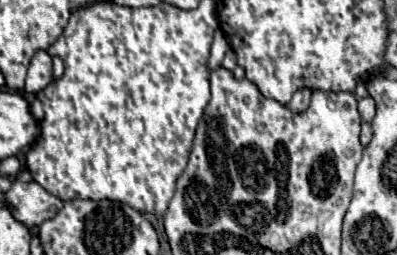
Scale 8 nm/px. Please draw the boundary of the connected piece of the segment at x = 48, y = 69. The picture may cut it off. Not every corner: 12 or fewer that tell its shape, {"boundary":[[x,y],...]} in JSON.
{"boundary":[[38,50],[28,66],[26,92],[52,80],[52,58]]}

